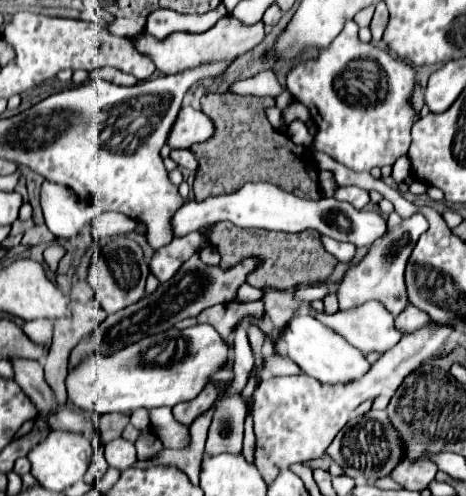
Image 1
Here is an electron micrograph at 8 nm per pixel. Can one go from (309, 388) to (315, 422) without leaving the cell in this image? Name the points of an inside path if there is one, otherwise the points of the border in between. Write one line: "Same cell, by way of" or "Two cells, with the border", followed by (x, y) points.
Same cell, by way of (314, 405)

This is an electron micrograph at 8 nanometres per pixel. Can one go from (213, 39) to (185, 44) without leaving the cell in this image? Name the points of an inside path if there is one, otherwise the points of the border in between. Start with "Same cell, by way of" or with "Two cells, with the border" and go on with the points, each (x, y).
Same cell, by way of (199, 42)

